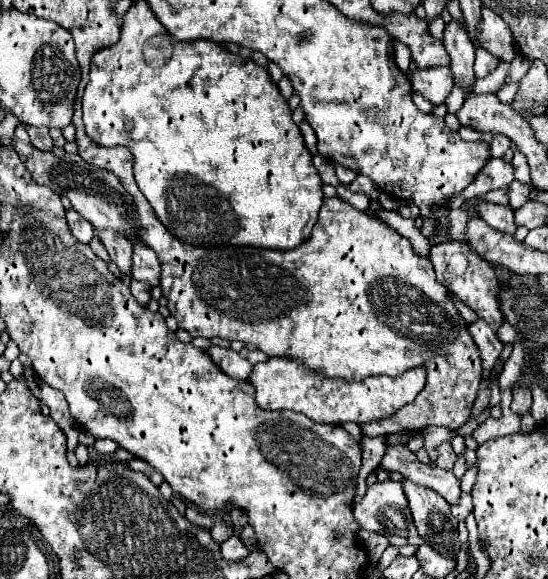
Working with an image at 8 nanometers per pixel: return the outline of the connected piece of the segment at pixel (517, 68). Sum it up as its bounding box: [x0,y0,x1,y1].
[507,53,531,81]

